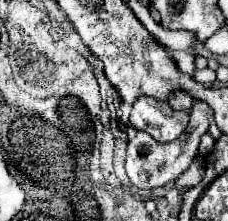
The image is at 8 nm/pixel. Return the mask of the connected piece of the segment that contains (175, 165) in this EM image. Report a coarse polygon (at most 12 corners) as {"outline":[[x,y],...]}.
{"outline":[[196,100],[184,134],[138,132],[126,174],[136,188],[176,180],[192,164],[212,108]]}

